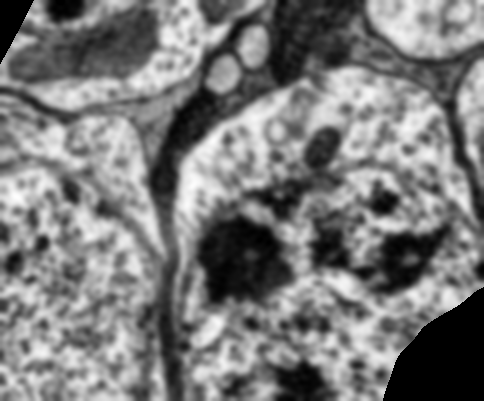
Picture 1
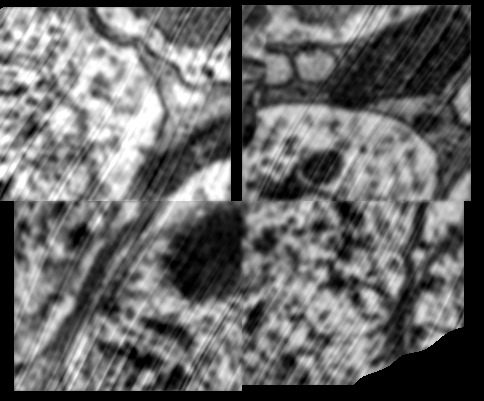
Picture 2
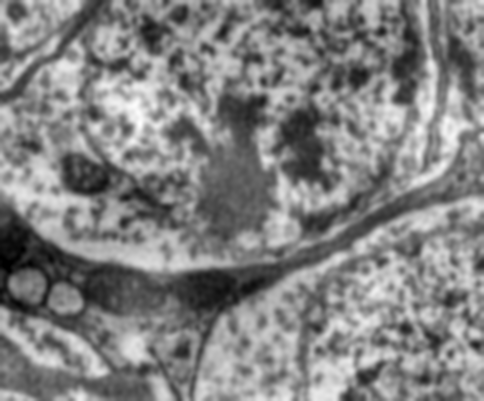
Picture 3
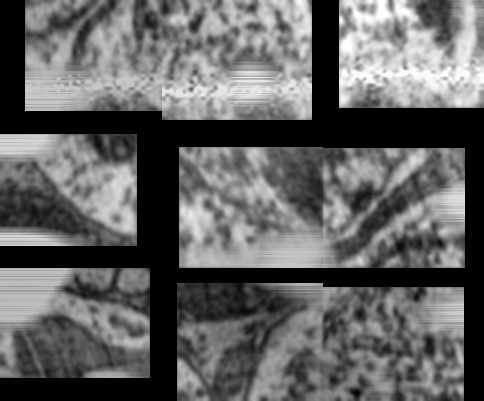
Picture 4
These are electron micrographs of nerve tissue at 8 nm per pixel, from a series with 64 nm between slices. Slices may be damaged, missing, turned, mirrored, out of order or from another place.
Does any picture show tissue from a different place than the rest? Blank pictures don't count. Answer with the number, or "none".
none

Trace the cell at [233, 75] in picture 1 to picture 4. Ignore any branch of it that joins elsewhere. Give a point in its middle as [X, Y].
[134, 278]

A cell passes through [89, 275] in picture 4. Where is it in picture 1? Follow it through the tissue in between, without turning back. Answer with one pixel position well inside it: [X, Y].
[251, 44]

